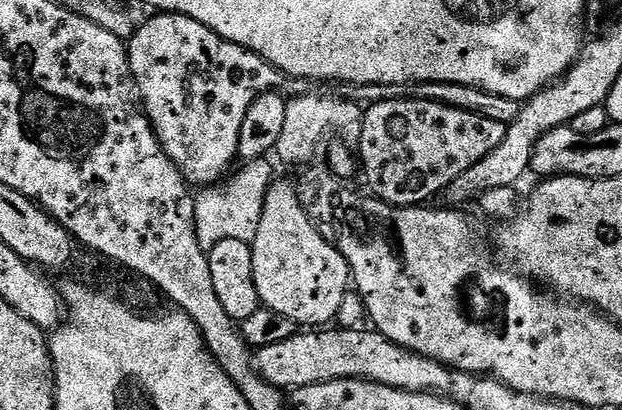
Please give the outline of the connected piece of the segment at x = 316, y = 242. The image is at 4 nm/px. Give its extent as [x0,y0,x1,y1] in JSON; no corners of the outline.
[250,181,350,329]

